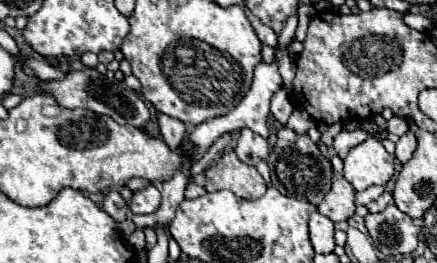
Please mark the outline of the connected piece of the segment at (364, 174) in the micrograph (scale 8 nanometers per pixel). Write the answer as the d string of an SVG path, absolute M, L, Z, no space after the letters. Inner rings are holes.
M374 137L350 149L350 153L344 157L344 179L356 191L364 191L372 185L386 185L392 175L394 155L390 155Z

